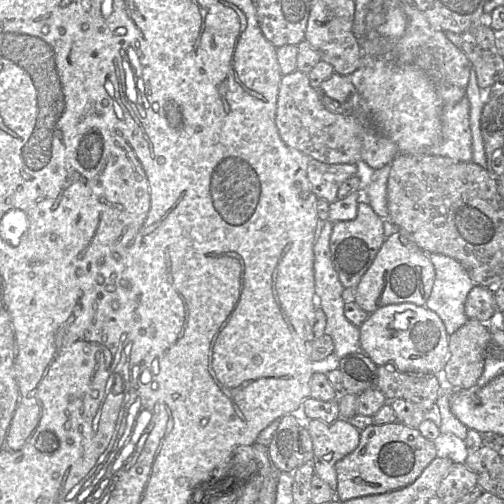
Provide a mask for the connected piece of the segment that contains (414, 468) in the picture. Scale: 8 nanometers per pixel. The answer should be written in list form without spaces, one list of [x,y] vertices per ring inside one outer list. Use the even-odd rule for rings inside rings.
[[[399,422],[370,425],[361,431],[355,450],[335,465],[336,499],[350,499],[383,494],[412,484],[436,457],[433,441],[425,439],[415,428]]]

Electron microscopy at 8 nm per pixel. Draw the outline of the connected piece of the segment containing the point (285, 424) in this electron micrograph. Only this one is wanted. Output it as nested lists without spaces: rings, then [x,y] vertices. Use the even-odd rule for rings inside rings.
[[[300,409],[280,419],[279,426],[268,446],[270,460],[280,472],[294,472],[301,464],[299,432],[308,421]]]

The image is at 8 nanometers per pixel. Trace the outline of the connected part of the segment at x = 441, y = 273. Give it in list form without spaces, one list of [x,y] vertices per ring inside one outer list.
[[[428,254],[435,270],[434,282],[425,307],[435,312],[451,335],[467,320],[464,304],[474,286],[465,268],[442,254]]]

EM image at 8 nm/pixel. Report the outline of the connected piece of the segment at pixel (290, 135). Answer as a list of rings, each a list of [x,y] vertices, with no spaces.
[[[295,70],[282,76],[275,122],[283,142],[311,159],[329,165],[362,161],[359,122],[353,115],[334,114],[327,110],[320,101],[319,90],[312,88],[306,73]]]

